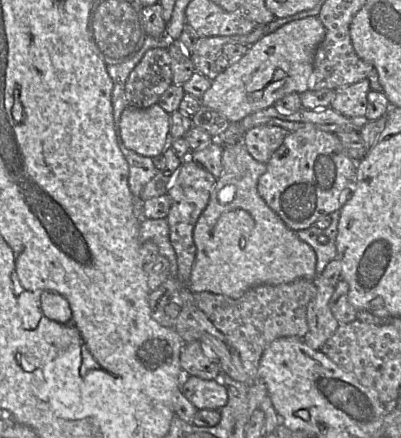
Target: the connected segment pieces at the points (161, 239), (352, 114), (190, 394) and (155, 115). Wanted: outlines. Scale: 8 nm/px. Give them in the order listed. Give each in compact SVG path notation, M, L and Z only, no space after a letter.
M166 218L143 219L140 223L141 242L152 241L159 250L159 255L168 259L170 277L177 276L177 259L169 239L169 225Z
M367 79L361 80L355 84L343 86L335 90L335 98L332 101L330 108L351 119L365 119L368 107L368 92L371 90L370 82Z
M184 376L181 391L197 410L220 410L228 401L226 388L215 380L204 380L196 376Z
M157 103L144 109L127 107L120 117L120 135L128 149L153 158L163 153L171 140L170 114Z

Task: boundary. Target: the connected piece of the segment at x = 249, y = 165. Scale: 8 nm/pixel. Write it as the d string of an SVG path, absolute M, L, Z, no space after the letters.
M244 137L240 142L223 147L221 175L213 186L209 202L193 230L196 258L188 283L188 288L193 293L210 292L238 299L246 291L259 285L279 285L297 279L313 280L317 276L314 250L300 240L297 233L288 228L258 194L258 180L266 168L266 164L256 161L250 155Z

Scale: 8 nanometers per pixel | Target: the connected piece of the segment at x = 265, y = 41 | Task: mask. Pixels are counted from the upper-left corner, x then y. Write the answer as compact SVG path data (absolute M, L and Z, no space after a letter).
M318 17L295 20L264 35L238 61L213 75L211 86L200 99L201 105L219 112L230 123L237 123L290 93L311 90L314 55L324 37L325 27Z

